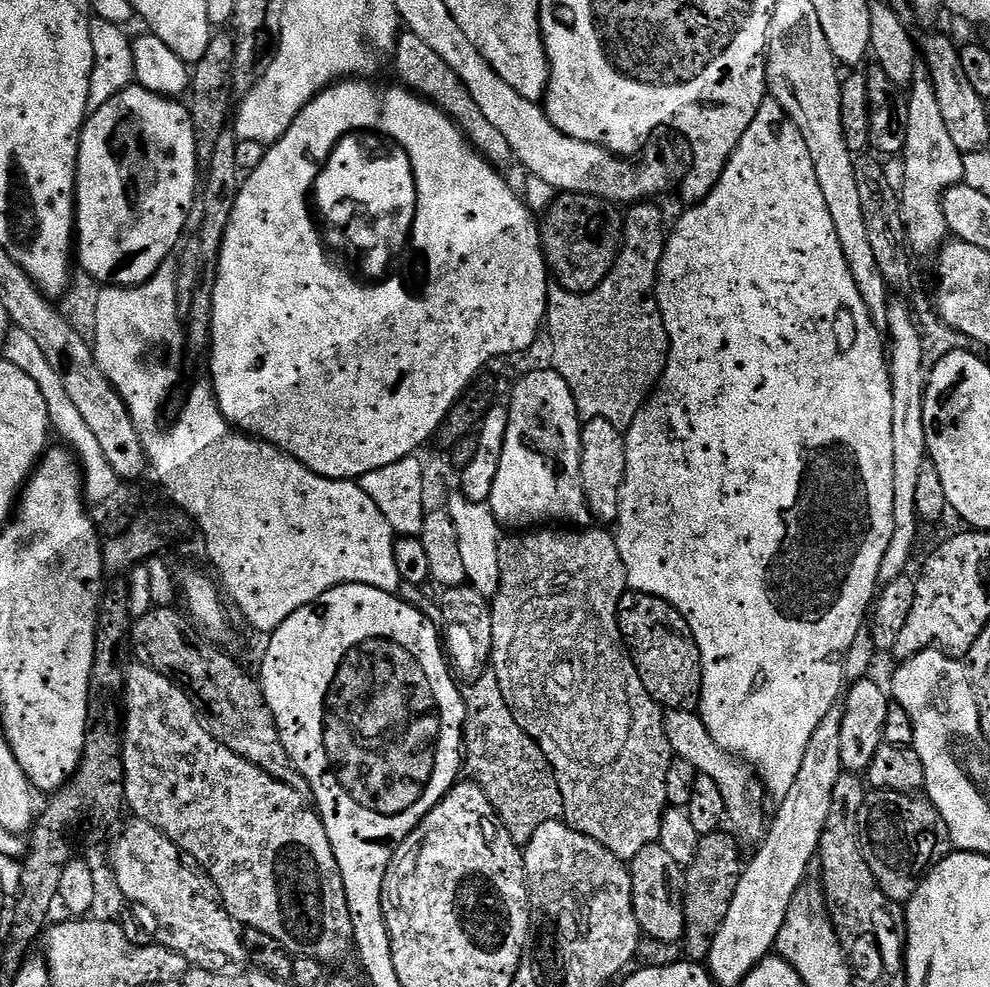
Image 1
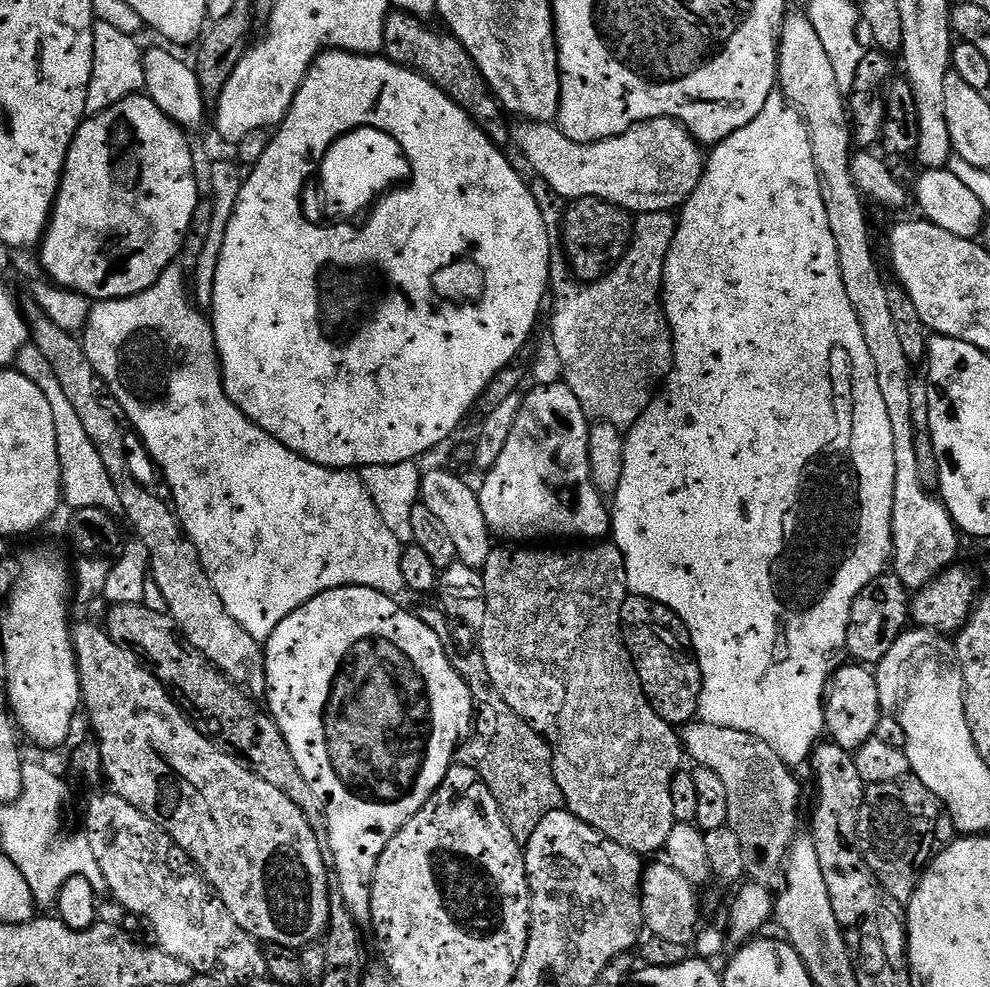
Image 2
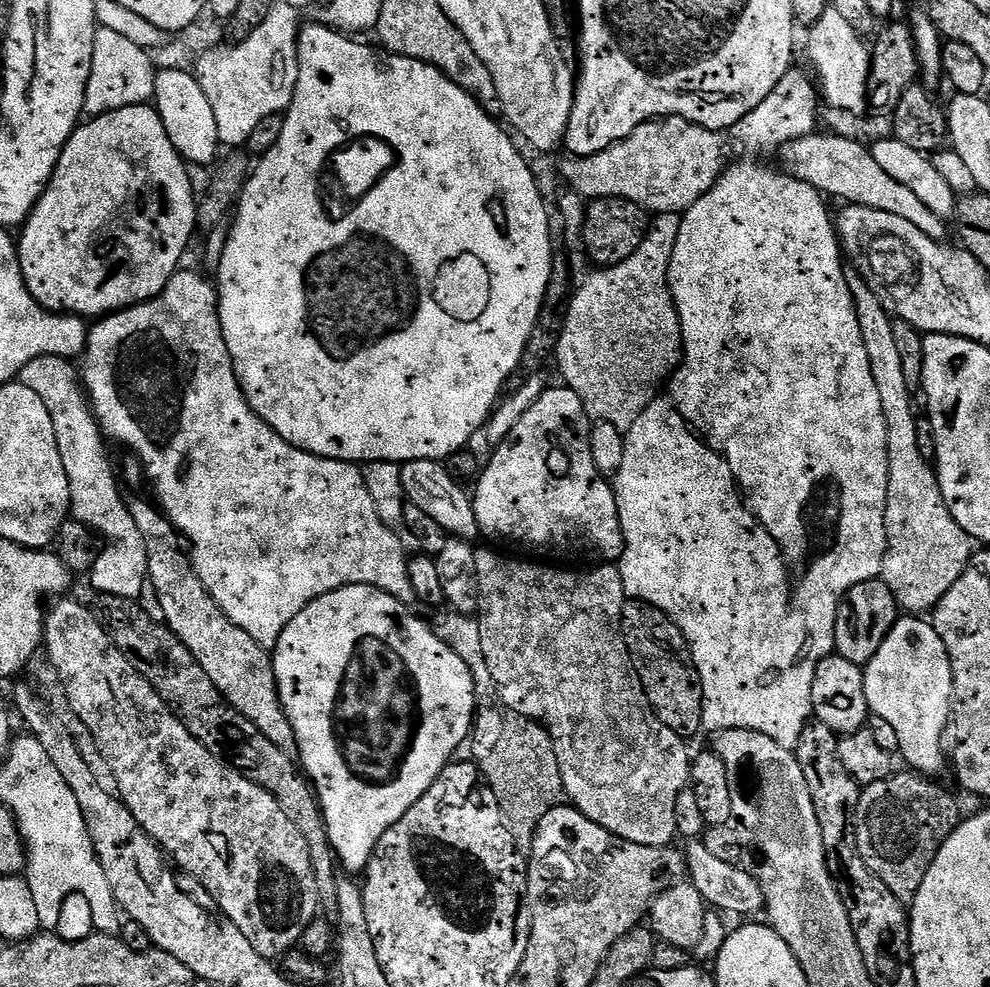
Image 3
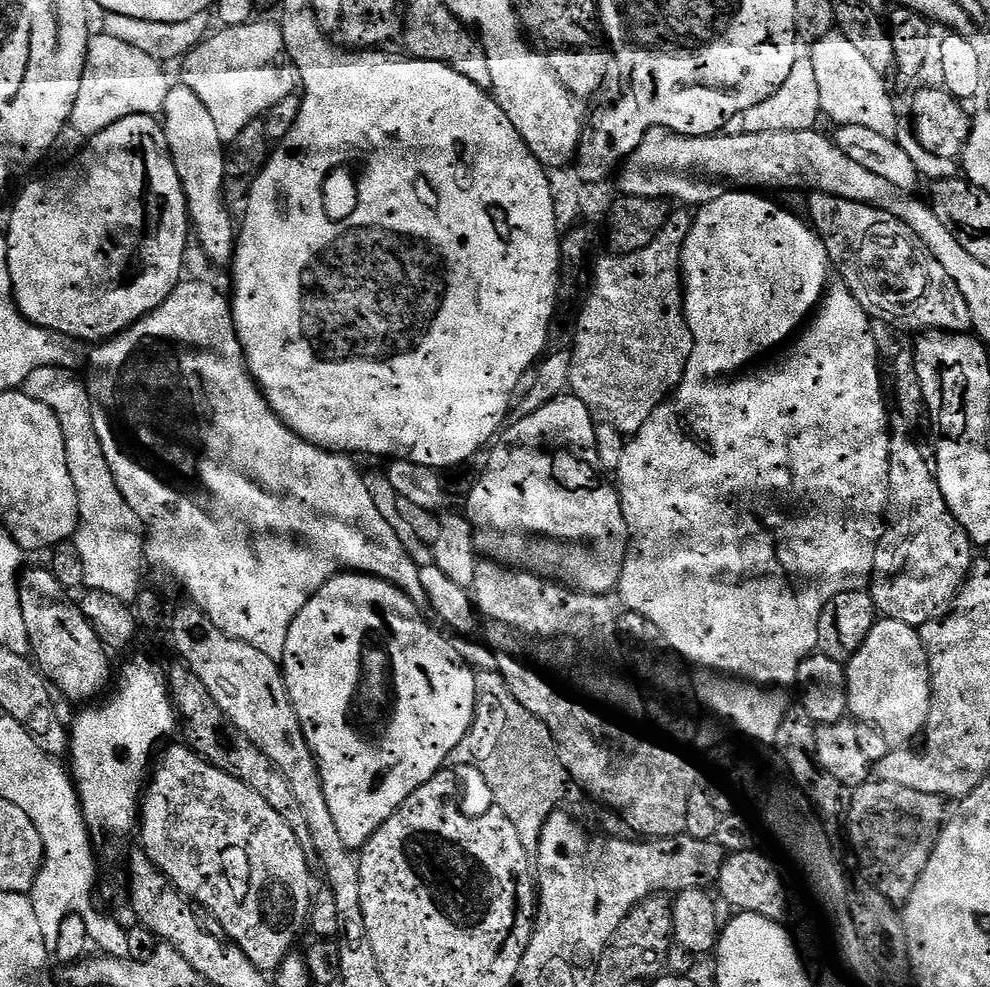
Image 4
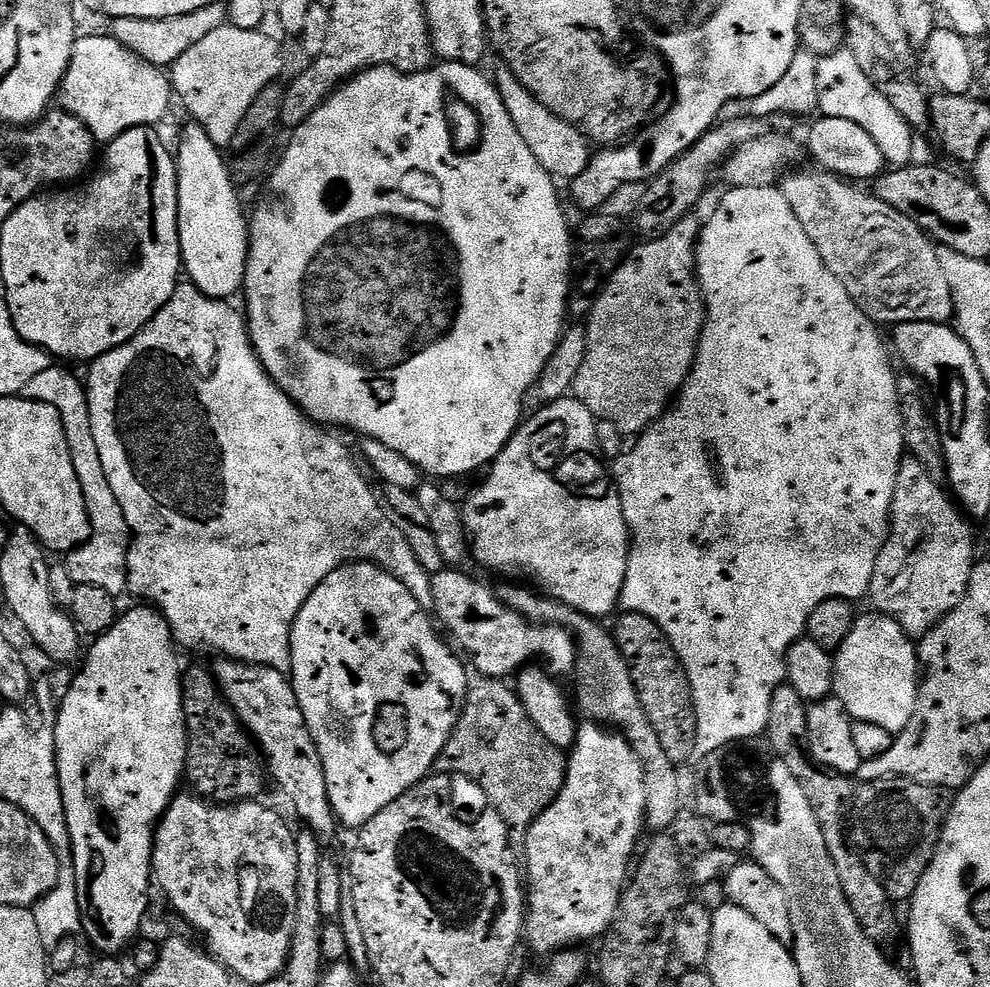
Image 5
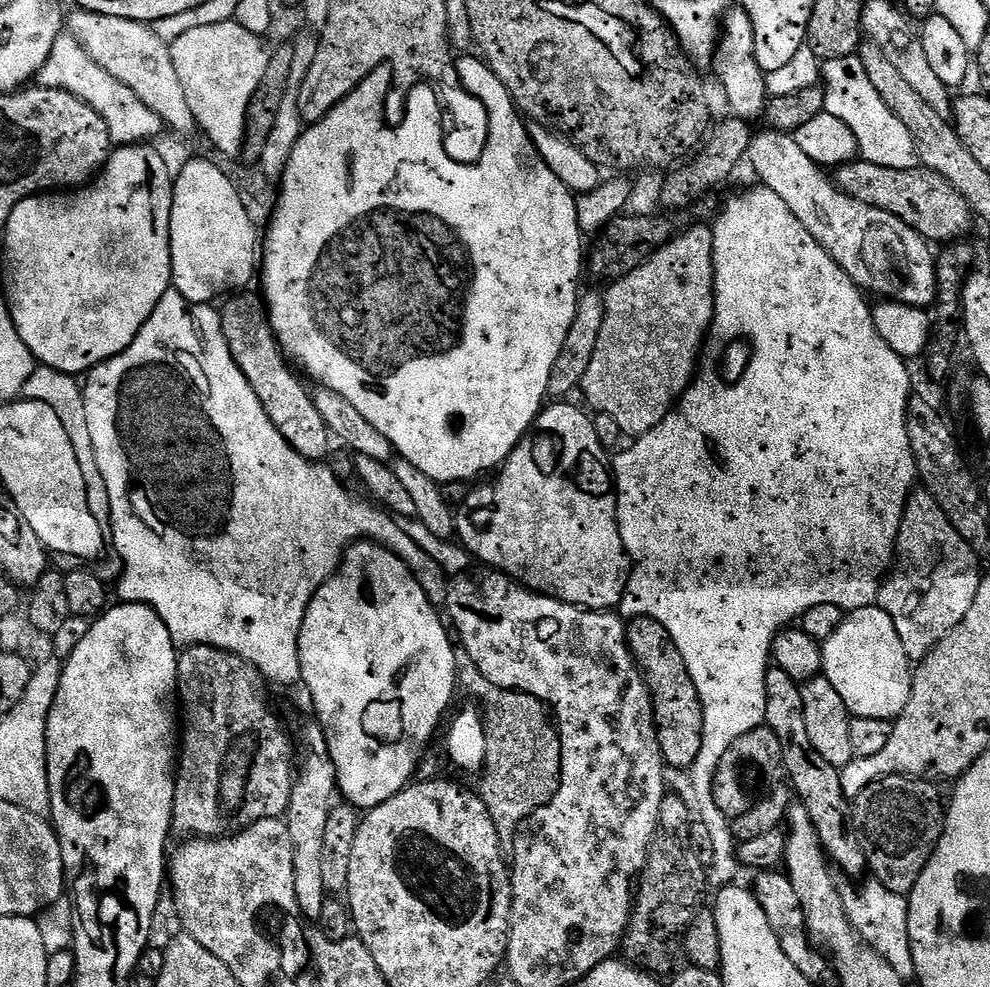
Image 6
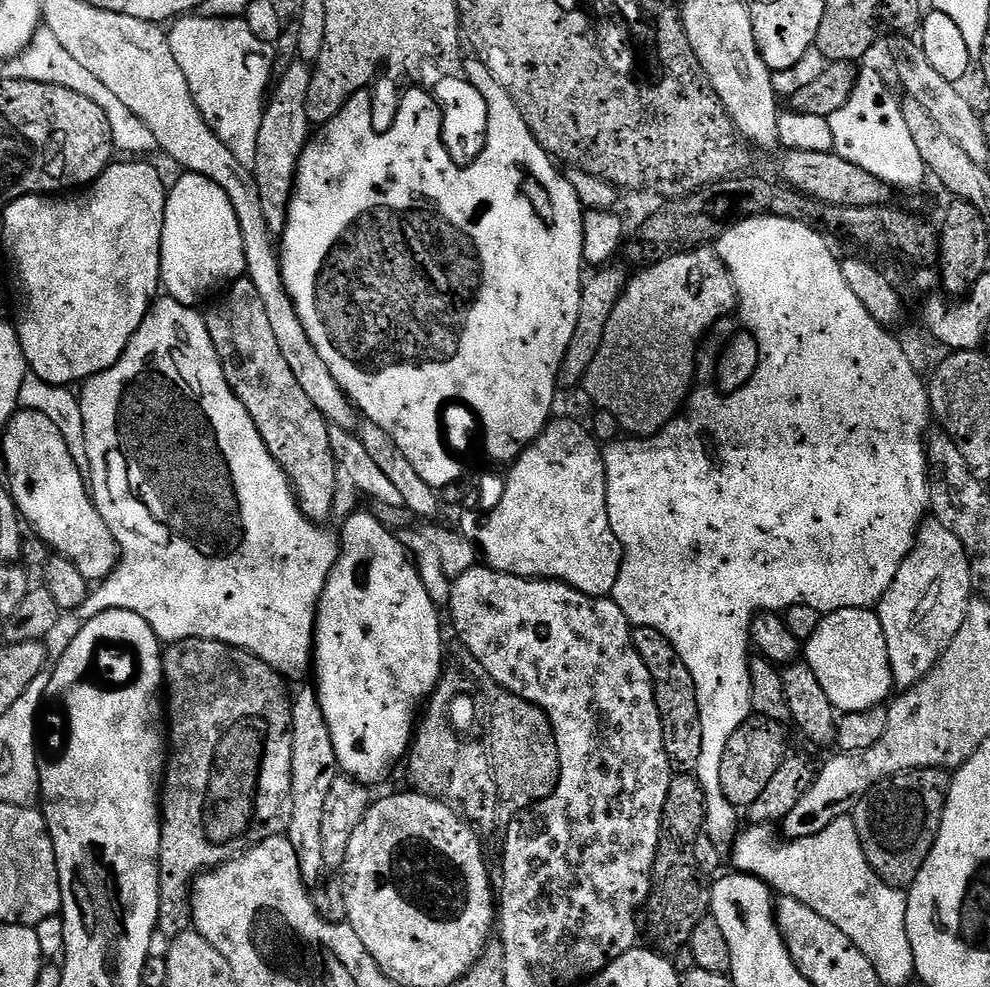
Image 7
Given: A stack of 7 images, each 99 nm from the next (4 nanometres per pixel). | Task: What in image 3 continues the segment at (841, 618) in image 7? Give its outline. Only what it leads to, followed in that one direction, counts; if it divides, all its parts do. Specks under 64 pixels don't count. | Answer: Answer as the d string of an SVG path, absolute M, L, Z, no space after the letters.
M900 618L886 634L886 642L878 646L878 654L864 668L864 689L868 711L872 716L890 722L890 727L898 734L899 755L909 769L920 774L940 772L946 768L946 744L944 748L944 727L950 724L950 713L954 703L952 694L952 663L946 654L942 638L934 626L924 618Z

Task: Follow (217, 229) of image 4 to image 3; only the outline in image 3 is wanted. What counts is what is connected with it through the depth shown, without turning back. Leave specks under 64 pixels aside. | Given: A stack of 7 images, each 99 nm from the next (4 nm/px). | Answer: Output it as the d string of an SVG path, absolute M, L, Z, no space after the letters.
M157 71L154 107L162 118L162 126L166 126L166 134L170 134L170 142L174 142L178 154L185 162L192 166L208 163L211 165L217 159L216 151L221 151L222 145L218 138L218 125L214 122L214 110L210 106L210 98L206 98L202 90L200 81L191 71Z

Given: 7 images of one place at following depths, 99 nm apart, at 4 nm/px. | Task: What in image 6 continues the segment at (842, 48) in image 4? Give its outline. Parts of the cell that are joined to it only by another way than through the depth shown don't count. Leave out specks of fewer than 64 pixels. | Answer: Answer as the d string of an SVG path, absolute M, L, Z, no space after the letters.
M859 55L823 61L822 87L824 110L834 114L834 118L838 118L850 128L856 139L859 155L863 159L894 170L917 167L916 147L914 138L910 138L910 130L906 130L906 126L898 122L890 106L882 102L882 94L874 90L870 78L866 75L866 66L862 66Z

